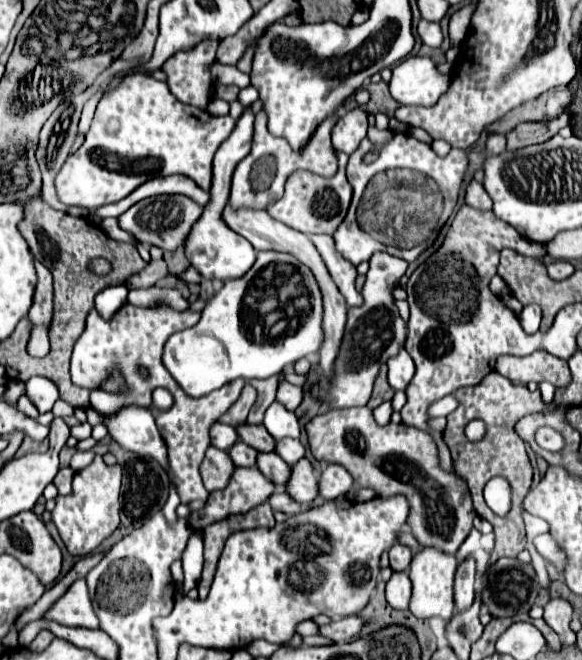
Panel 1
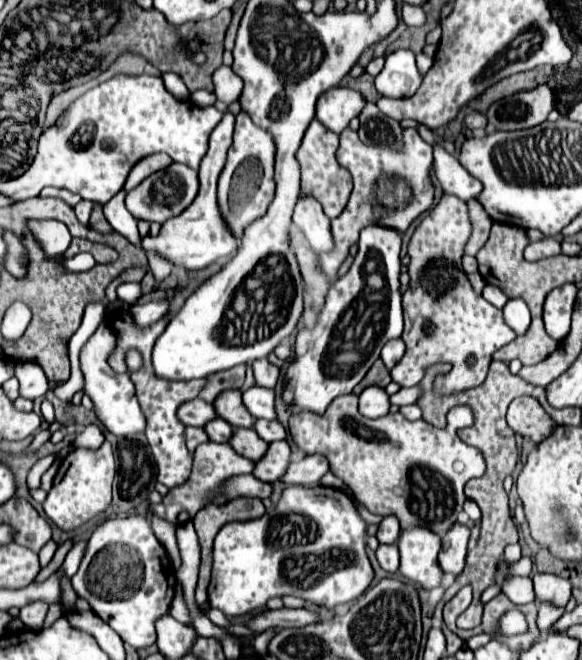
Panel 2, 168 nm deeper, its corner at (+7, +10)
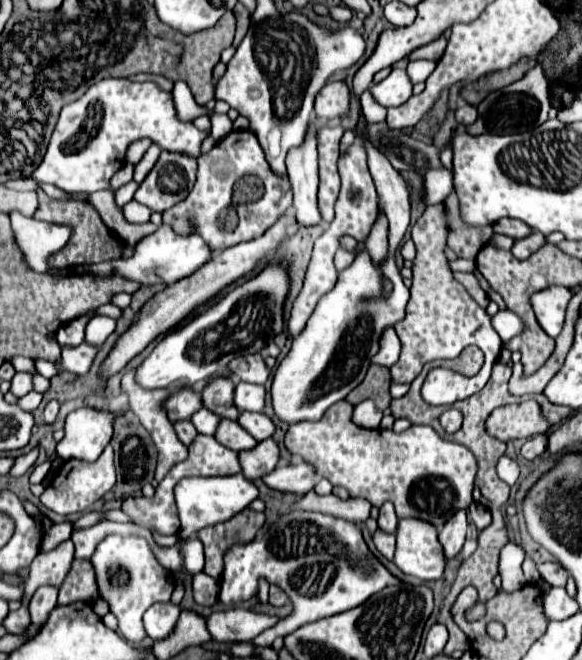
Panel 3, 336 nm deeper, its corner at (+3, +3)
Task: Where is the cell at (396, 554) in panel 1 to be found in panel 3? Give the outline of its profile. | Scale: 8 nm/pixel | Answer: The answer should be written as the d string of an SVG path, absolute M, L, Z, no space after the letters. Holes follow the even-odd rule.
M384 502L380 506L380 516L378 516L378 526L386 532L396 532L396 526L398 526L398 518L396 518L396 512L394 512L394 506L390 502Z

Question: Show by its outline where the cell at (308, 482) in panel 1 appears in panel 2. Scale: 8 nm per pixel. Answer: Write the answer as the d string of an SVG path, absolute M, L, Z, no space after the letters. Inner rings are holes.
M286 441L270 443L266 459L262 459L262 463L256 463L254 467L254 477L266 483L280 481L286 475L288 465L290 465L290 445Z

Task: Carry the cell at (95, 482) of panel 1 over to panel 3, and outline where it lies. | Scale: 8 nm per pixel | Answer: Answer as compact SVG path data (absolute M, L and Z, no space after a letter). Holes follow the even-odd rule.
M106 446L104 452L96 462L86 462L86 460L66 460L52 484L44 490L40 496L40 502L58 514L72 514L72 512L82 512L88 506L92 506L98 498L102 498L116 482L116 468L114 468L114 452L112 446Z

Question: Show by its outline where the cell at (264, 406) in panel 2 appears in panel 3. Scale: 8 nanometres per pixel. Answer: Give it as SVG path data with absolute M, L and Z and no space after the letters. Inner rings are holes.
M238 382L234 388L234 404L238 410L252 410L252 412L262 412L264 408L264 396L266 390L262 384L248 384L248 382Z

